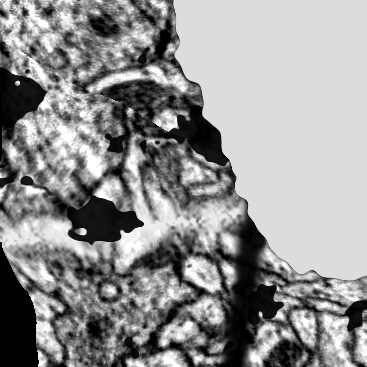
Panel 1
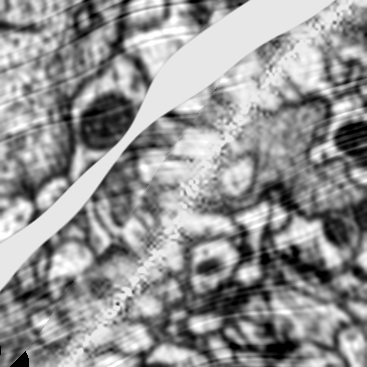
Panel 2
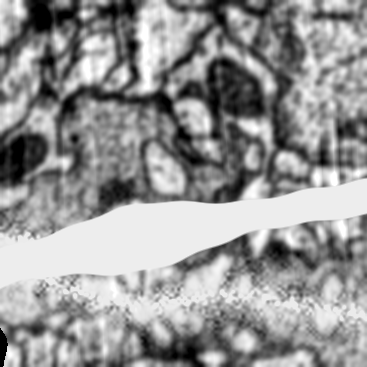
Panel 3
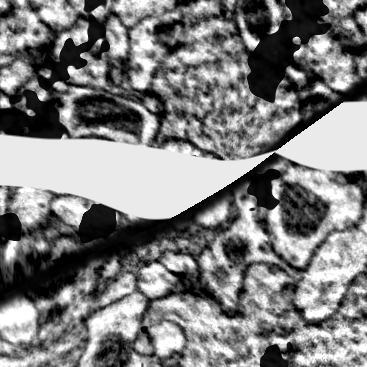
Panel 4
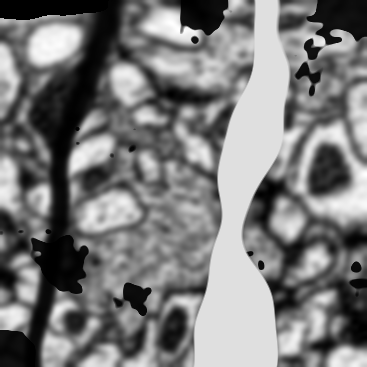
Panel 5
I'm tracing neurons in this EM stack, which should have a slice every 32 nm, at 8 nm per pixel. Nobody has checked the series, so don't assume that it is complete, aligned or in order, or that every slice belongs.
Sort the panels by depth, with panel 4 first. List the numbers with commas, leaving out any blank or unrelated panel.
4, 5, 3, 2, 1

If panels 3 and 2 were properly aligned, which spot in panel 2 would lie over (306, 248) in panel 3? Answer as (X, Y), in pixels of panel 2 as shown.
(60, 276)

